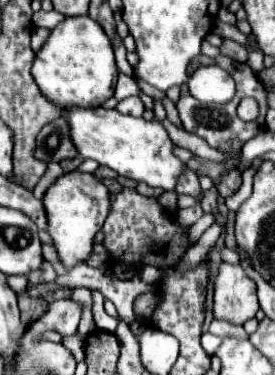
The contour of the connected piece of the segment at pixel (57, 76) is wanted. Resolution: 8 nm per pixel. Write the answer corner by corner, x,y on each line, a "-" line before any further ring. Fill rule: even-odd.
73,16
65,18
51,30
43,48
35,54
31,74
39,90
57,106
91,108
101,106
105,100
113,96
119,72
115,66
113,48
103,28
89,16

